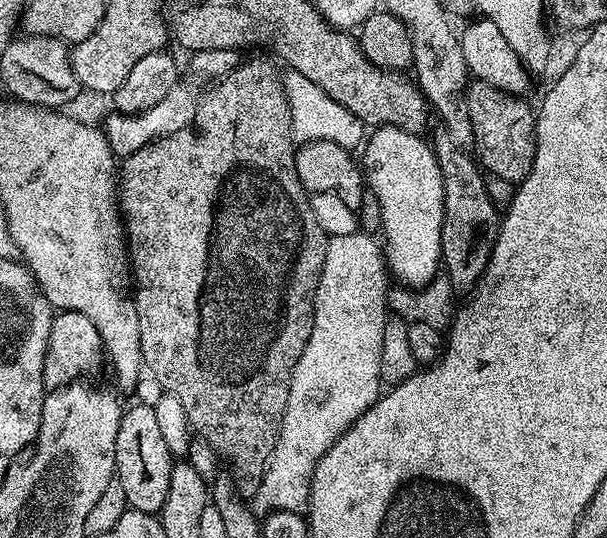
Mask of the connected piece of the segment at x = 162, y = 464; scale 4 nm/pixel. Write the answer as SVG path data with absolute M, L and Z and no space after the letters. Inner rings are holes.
M133 403L122 412L119 435L115 435L115 480L123 487L128 508L157 515L167 499L175 456L168 450L153 408Z

